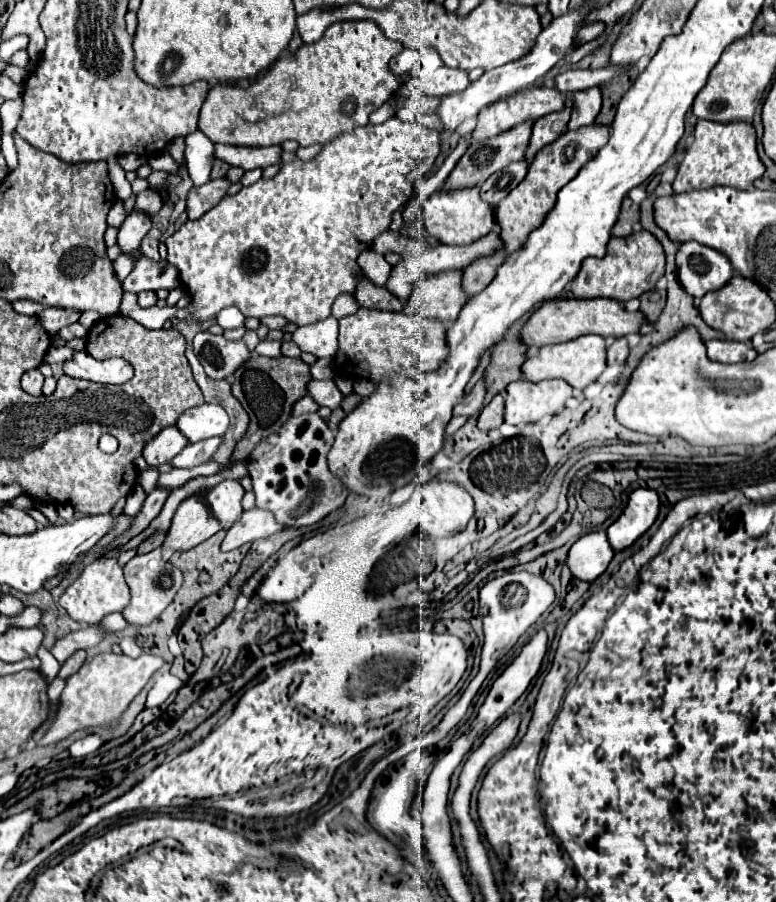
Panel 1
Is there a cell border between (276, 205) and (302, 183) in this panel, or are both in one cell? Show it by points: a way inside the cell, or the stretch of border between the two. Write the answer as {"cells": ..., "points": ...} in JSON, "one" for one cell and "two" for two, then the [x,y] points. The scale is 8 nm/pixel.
{"cells":"one","points":[[282,210],[298,209]]}

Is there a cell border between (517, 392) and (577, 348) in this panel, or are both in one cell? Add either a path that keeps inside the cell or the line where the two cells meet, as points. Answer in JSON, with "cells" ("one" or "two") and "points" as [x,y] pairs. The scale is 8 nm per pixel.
{"cells":"two","points":[[524,379],[531,382],[538,382],[546,379],[558,378],[564,380],[566,383],[568,383],[569,386],[572,387]]}

